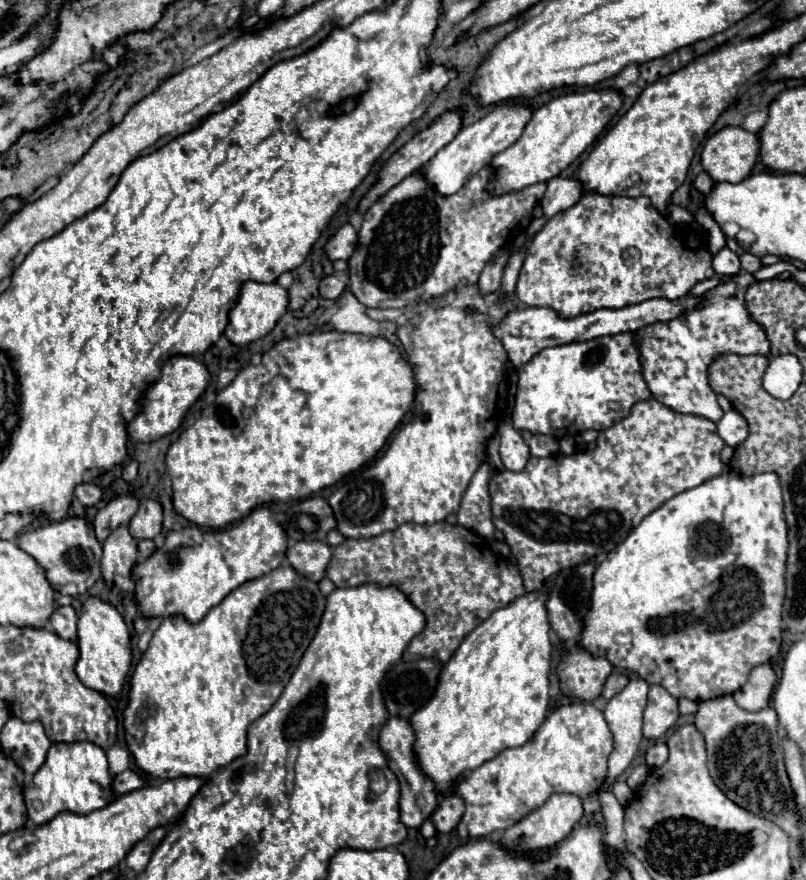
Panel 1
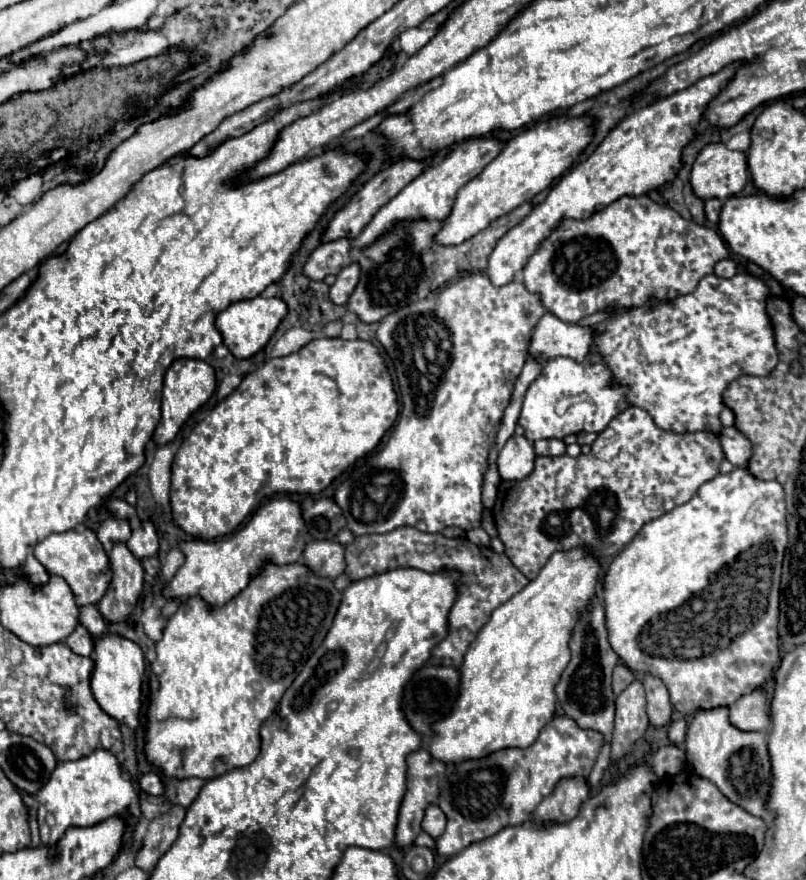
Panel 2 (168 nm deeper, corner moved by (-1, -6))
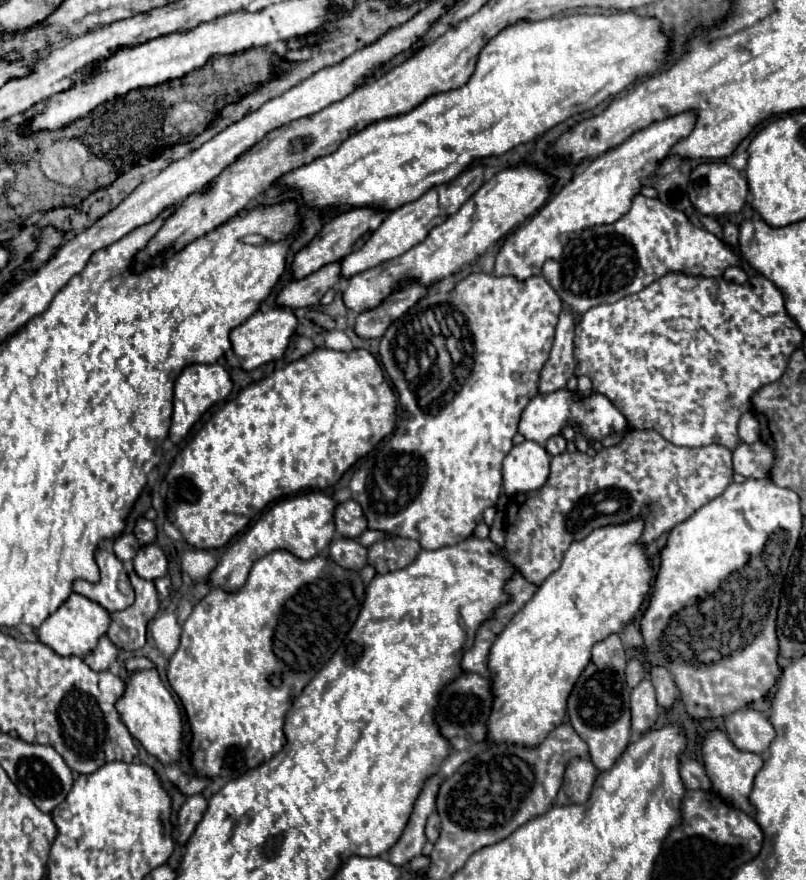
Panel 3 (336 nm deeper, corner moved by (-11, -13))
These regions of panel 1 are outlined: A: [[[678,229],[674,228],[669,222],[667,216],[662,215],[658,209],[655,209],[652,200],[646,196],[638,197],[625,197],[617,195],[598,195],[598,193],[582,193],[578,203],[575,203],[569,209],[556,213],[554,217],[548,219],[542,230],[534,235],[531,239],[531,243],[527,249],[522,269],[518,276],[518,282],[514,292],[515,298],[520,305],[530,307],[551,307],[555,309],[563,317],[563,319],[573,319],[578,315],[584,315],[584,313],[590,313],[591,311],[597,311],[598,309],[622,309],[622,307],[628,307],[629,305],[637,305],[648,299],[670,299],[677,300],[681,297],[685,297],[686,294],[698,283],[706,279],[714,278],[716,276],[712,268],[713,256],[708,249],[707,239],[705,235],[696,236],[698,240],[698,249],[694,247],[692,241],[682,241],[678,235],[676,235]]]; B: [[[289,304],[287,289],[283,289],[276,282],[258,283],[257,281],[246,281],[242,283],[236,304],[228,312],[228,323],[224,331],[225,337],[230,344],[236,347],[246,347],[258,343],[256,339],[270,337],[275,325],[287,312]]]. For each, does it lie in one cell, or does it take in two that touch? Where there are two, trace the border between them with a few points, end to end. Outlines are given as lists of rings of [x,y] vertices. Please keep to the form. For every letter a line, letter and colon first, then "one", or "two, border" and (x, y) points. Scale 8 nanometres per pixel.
A: one
B: one

